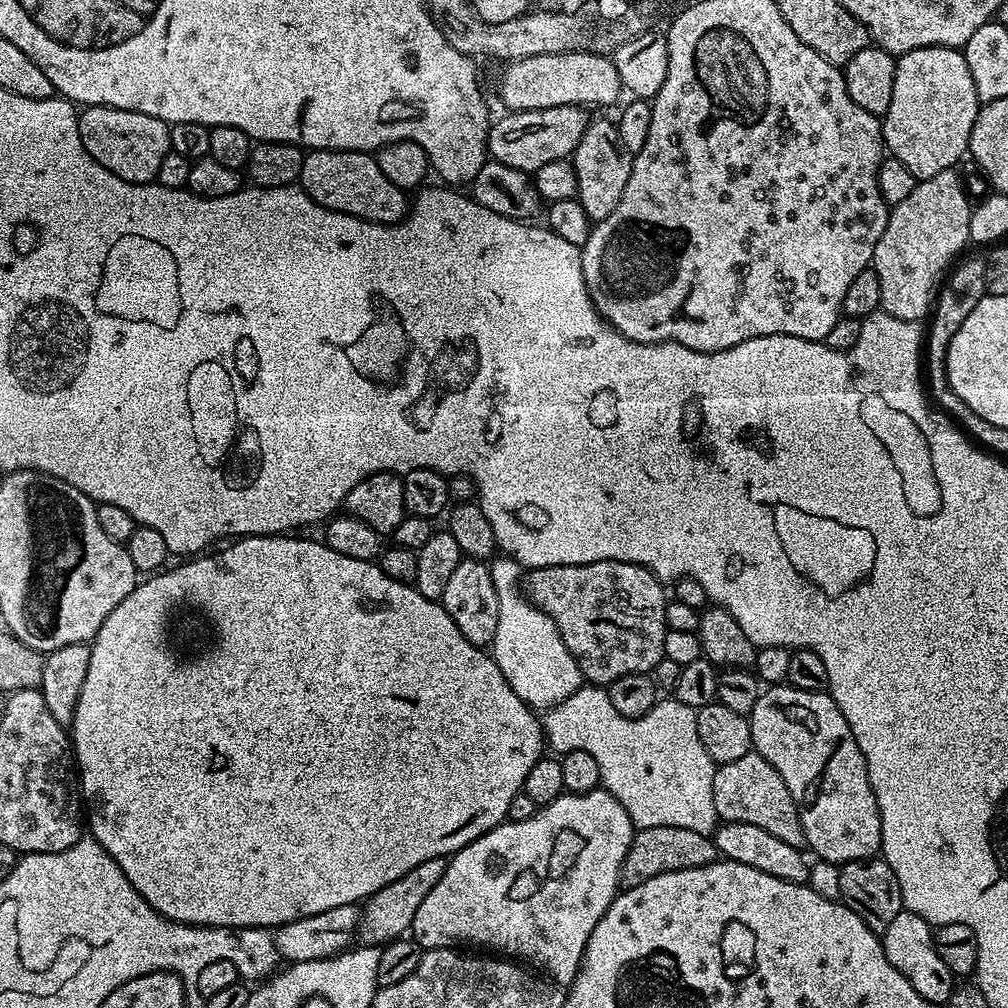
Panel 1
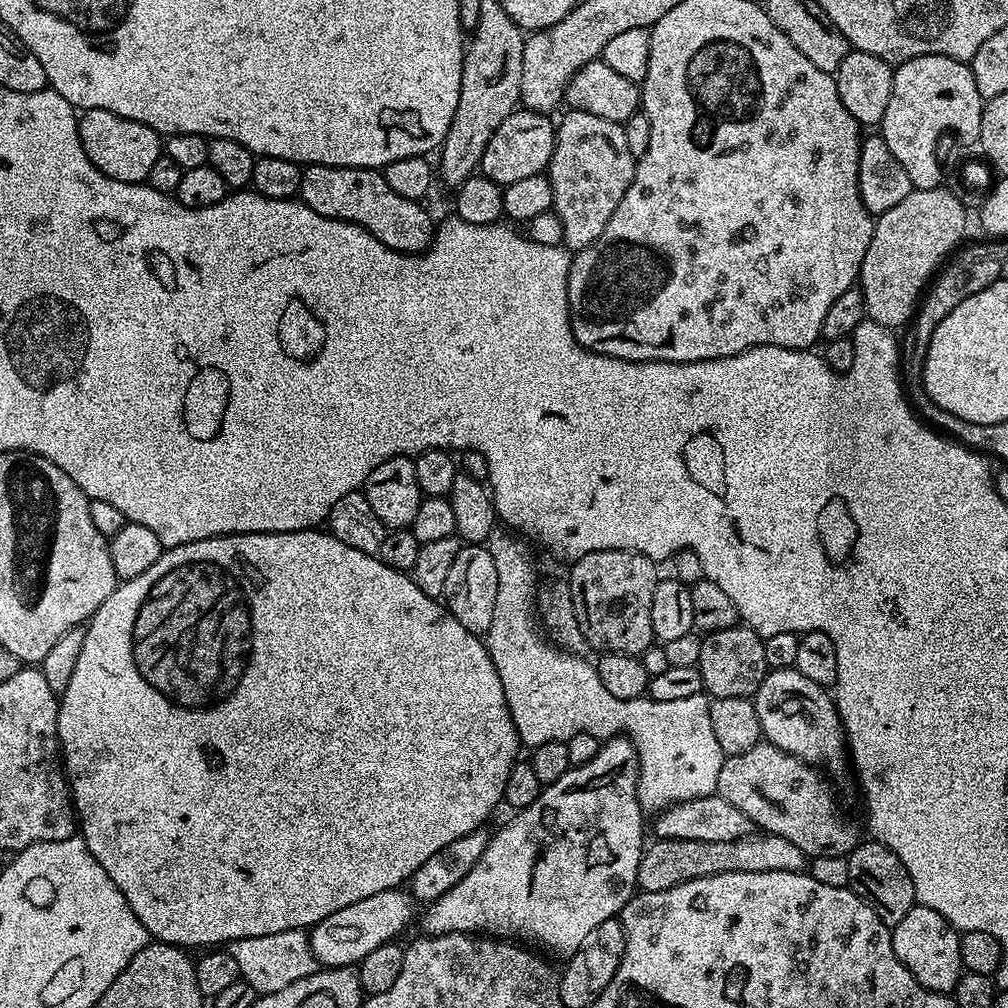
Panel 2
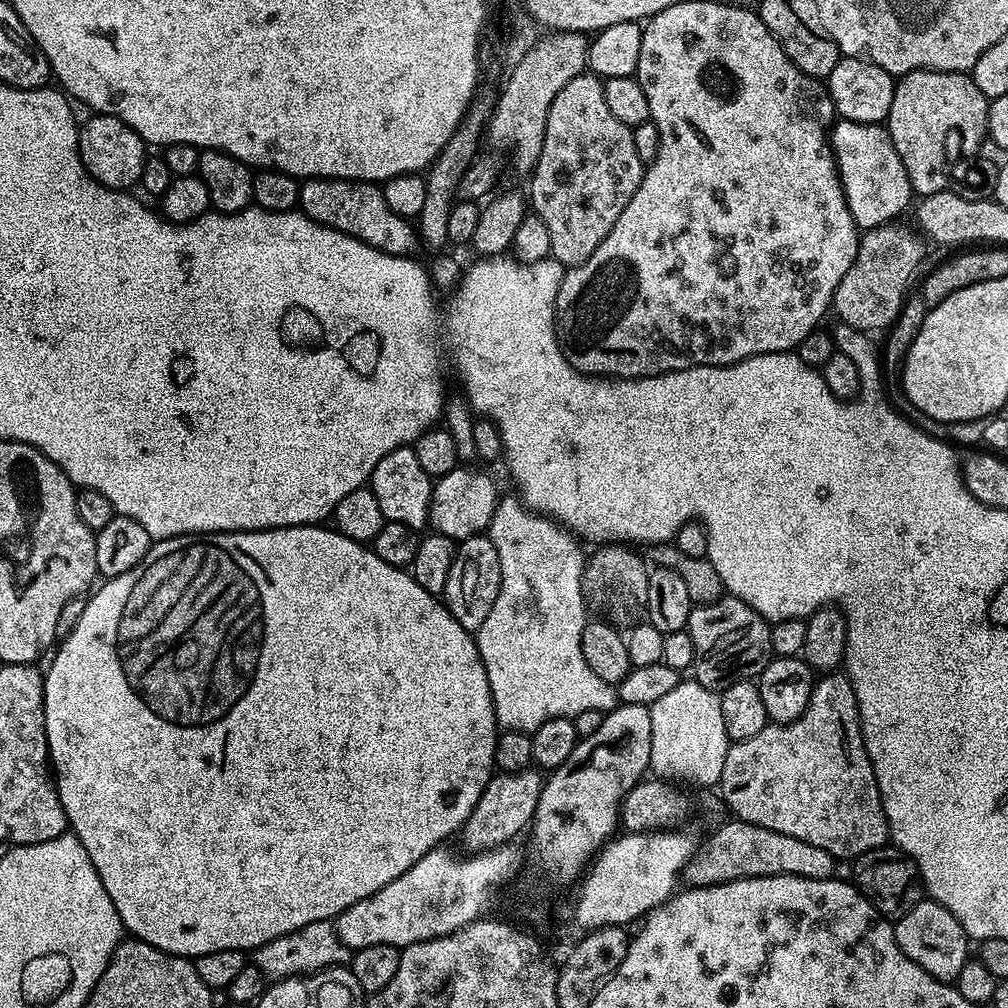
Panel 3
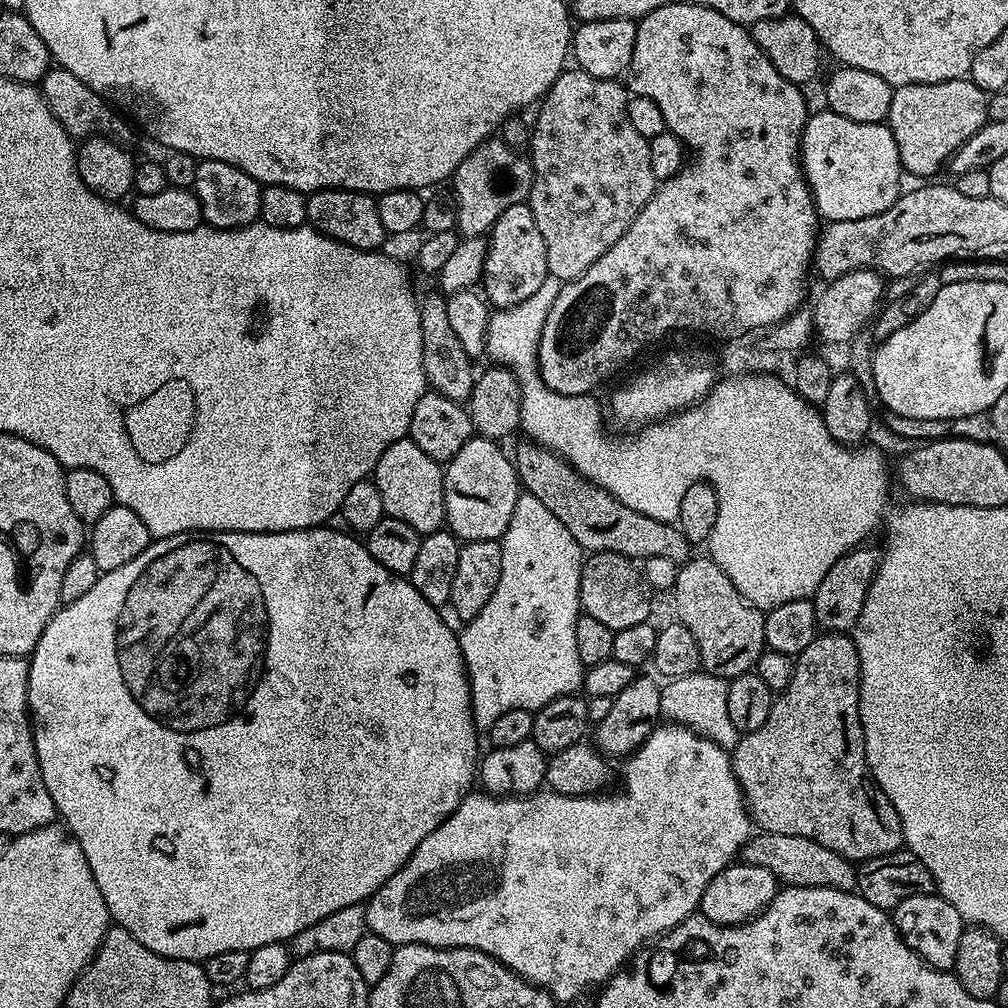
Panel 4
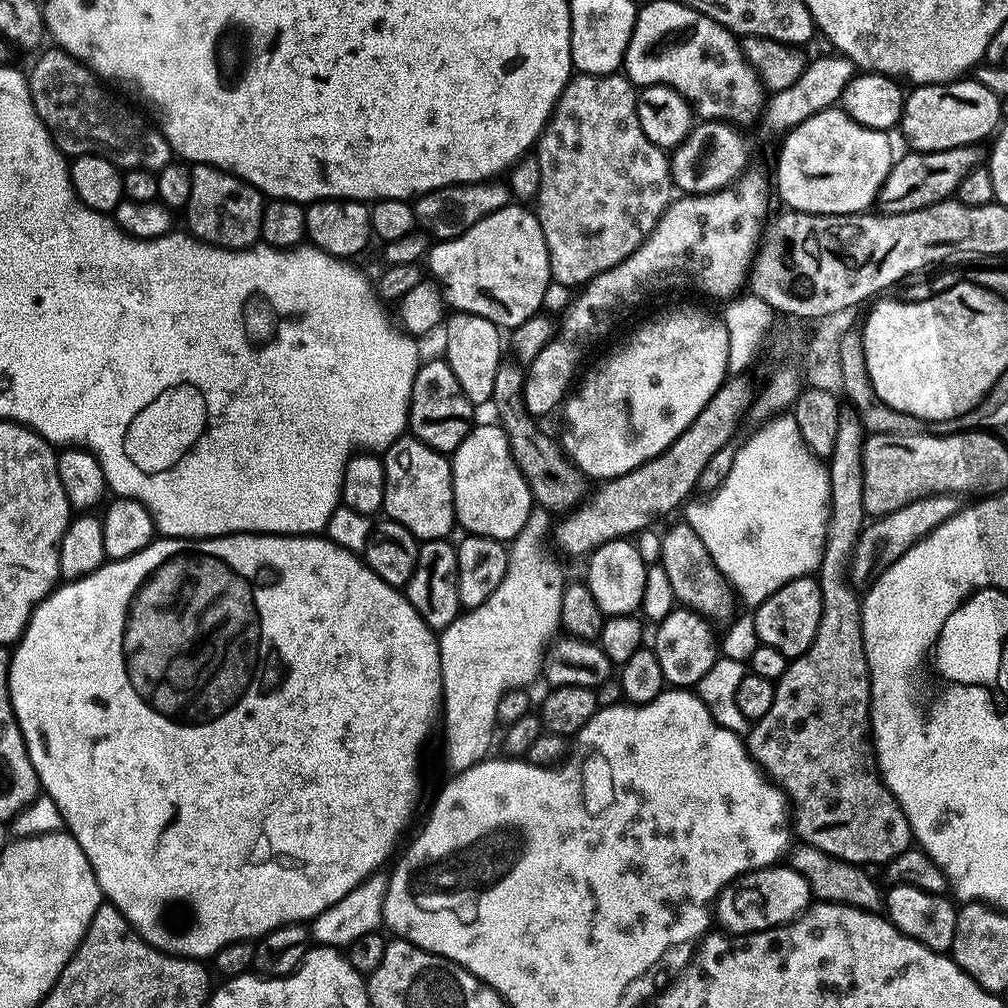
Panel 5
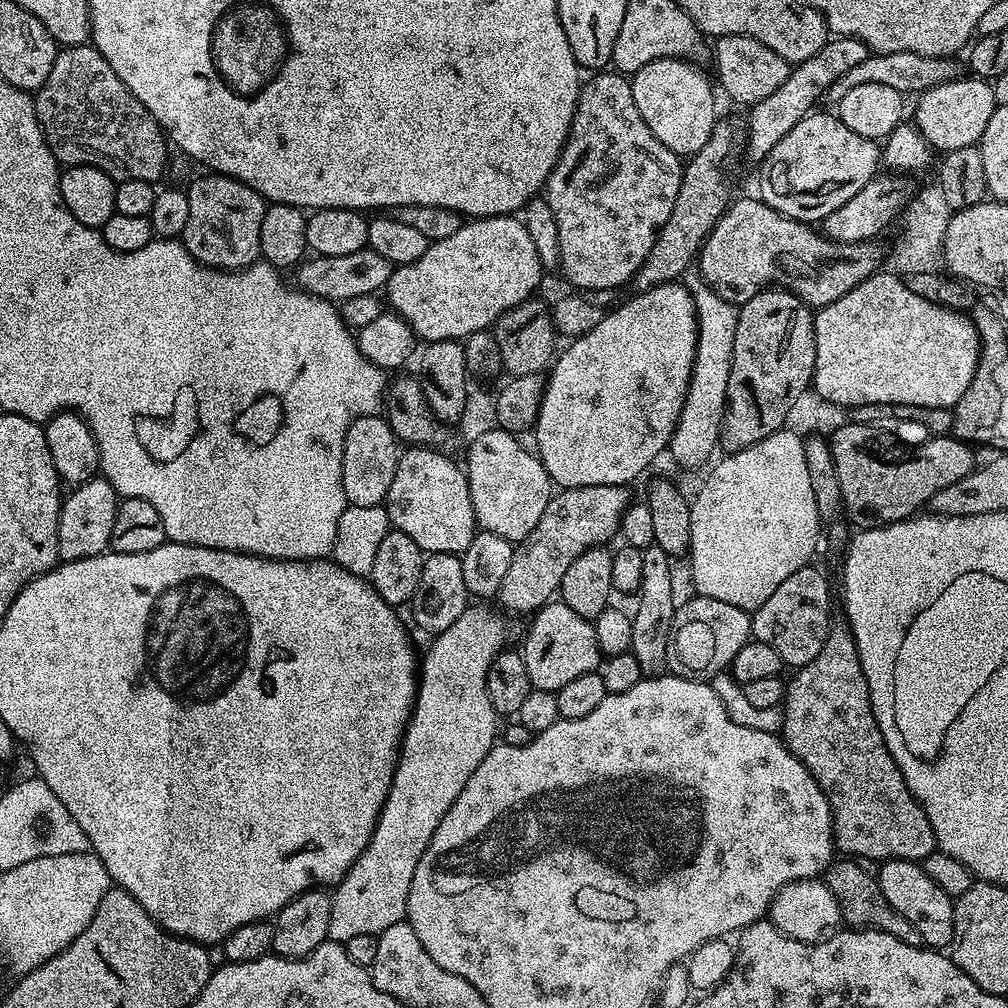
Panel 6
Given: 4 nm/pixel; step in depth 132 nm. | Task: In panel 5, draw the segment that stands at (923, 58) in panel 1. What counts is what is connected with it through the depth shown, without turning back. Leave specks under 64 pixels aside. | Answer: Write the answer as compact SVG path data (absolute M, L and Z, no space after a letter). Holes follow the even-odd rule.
M957 78L947 84L921 84L911 91L904 97L898 128L908 139L907 147L917 152L980 144L984 139L987 141L1001 123L1000 97L974 78Z

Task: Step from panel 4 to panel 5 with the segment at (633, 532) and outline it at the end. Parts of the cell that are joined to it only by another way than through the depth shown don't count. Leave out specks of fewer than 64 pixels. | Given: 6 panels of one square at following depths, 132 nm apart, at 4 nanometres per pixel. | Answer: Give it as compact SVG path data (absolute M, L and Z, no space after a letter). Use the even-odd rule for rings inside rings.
M511 363L501 364L494 383L491 403L496 404L496 412L500 415L498 423L508 435L512 457L530 486L533 501L549 513L567 514L585 499L589 481L569 462L563 447L553 437L552 441L529 415L524 406L525 369L519 363Z

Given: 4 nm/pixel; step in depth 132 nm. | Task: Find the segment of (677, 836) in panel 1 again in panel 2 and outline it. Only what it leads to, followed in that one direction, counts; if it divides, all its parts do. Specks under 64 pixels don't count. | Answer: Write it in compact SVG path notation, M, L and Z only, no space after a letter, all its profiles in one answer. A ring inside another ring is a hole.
M753 834L743 836L734 842L690 842L689 840L653 839L645 847L642 862L638 862L636 887L640 892L657 892L670 890L682 882L694 878L706 878L714 874L762 874L763 872L803 872L806 857L794 842L786 838Z

